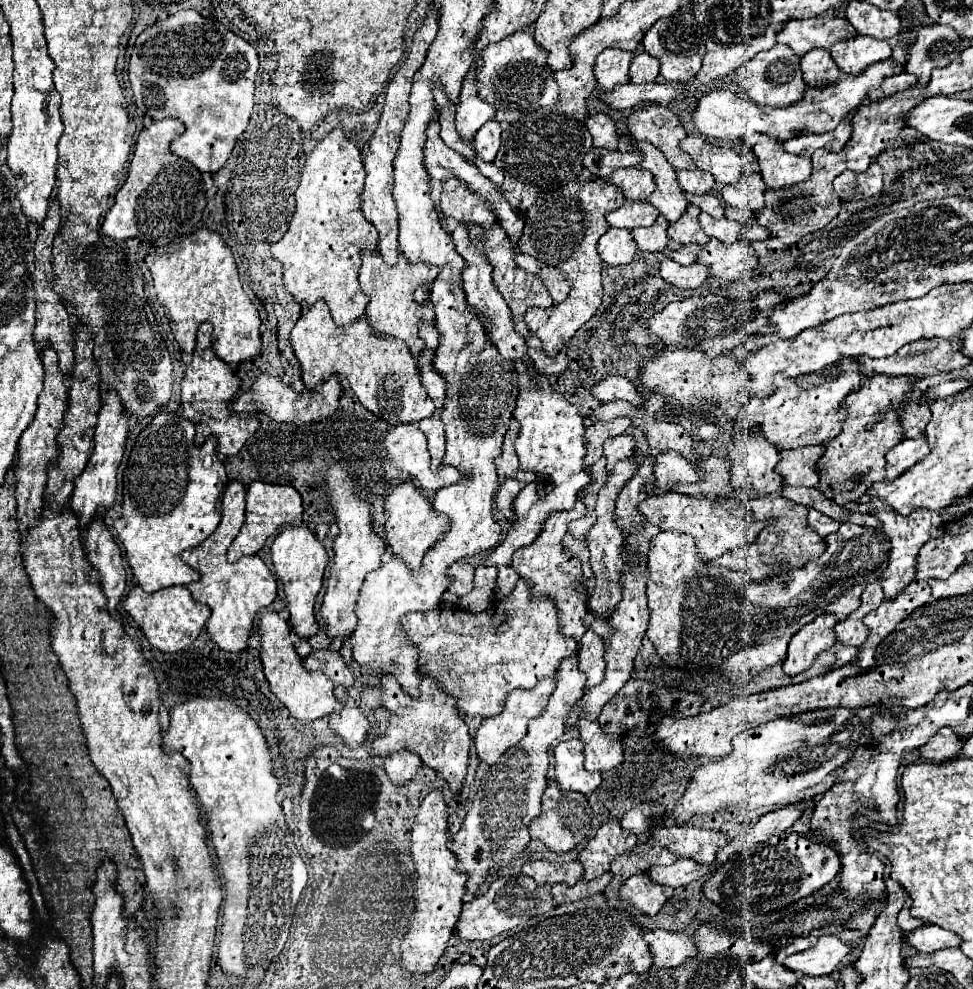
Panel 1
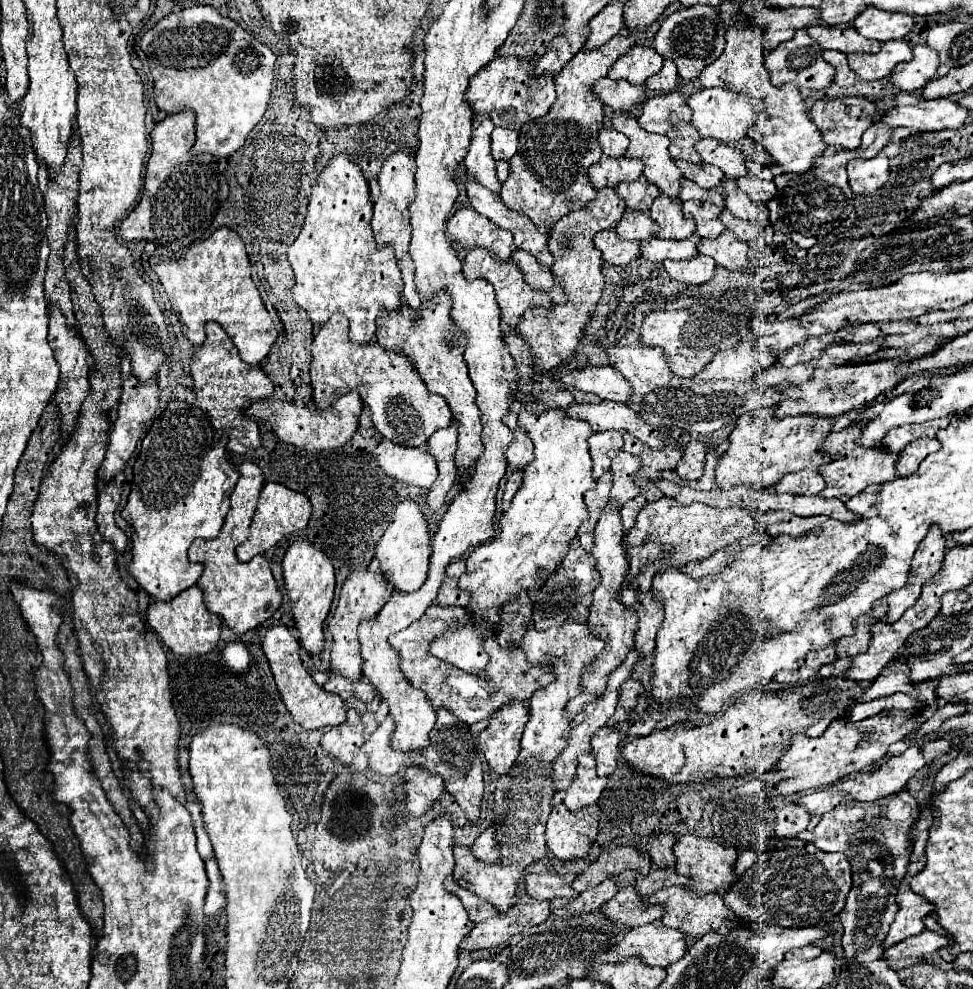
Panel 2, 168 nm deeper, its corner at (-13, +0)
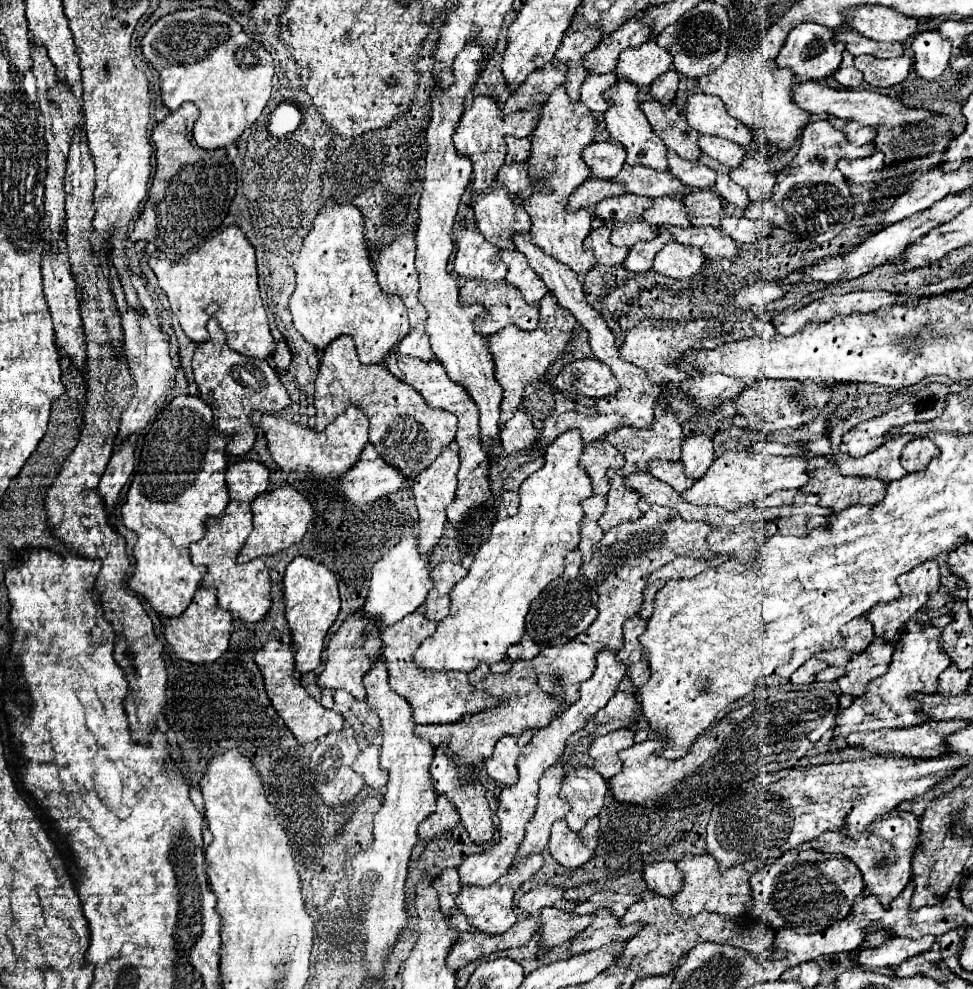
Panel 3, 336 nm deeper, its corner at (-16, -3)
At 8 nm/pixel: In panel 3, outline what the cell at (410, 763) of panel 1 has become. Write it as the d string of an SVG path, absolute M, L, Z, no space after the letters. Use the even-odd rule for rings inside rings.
M438 796L436 812L432 812L432 816L428 816L428 820L424 820L424 824L420 824L418 836L420 836L422 844L428 844L432 840L438 840L446 832L450 832L458 822L460 822L460 816L458 816L456 808L452 808L452 804L448 804L448 800L444 800L444 796Z

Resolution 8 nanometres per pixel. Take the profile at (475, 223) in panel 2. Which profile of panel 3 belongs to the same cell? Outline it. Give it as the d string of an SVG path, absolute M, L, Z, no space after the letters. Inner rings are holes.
M458 230L456 232L458 250L454 256L452 270L470 280L486 280L486 282L500 282L504 280L508 268L498 256L498 248L480 236L476 230Z

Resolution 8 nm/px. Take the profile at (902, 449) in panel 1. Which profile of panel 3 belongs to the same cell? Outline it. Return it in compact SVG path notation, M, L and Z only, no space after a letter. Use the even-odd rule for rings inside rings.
M930 438L912 440L904 446L902 464L908 472L916 472L916 470L926 468L930 464L930 460L936 458L938 454L940 454L940 450L934 446L934 442Z

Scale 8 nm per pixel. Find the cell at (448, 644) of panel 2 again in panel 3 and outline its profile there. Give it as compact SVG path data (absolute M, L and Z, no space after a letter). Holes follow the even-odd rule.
M576 430L560 434L546 450L546 464L530 474L520 486L520 512L512 518L496 520L486 544L478 548L474 554L474 562L464 580L460 580L450 592L450 612L438 622L438 628L432 638L426 638L420 648L414 652L412 660L420 670L458 670L472 672L478 664L496 664L504 660L508 646L518 644L524 634L524 618L532 600L564 572L564 556L578 546L580 540L580 520L582 508L580 502L592 496L592 482L588 474L578 466L580 452L584 450L584 442Z

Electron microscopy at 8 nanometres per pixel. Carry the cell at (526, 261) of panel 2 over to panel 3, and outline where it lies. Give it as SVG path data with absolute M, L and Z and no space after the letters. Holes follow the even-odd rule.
M500 250L500 258L508 266L508 274L506 274L508 284L516 286L528 304L542 300L542 296L548 292L548 288L536 276L536 272L532 272L532 268L528 266L528 260L524 260L524 254L520 254L518 250L514 250L514 252Z

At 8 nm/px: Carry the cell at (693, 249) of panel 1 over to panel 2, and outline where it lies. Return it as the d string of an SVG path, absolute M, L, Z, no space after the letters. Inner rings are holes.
M693 235L689 237L689 241L673 241L673 239L647 239L641 241L641 257L653 261L653 263L661 263L665 259L691 259L695 255L699 255L697 245L699 245L701 237Z

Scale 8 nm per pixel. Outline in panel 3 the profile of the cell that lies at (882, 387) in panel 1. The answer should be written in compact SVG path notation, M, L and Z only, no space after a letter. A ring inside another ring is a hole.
M826 466L818 472L814 472L806 486L800 488L804 494L818 494L820 506L834 510L834 514L840 514L846 506L854 504L866 504L874 508L880 500L886 496L886 484L880 484L880 480L856 480L840 476L840 470L836 466Z

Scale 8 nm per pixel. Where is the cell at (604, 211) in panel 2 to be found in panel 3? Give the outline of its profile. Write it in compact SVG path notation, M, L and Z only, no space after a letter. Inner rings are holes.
M548 294L540 300L540 320L538 320L538 328L534 332L524 332L516 326L508 326L508 328L490 336L488 344L490 344L490 354L494 360L496 380L502 384L502 390L504 390L504 398L500 404L500 420L498 420L500 428L518 410L518 406L522 402L524 388L532 382L538 382L544 376L546 368L564 352L574 324L576 324L574 316L568 310L560 308L556 304L556 298L552 294Z

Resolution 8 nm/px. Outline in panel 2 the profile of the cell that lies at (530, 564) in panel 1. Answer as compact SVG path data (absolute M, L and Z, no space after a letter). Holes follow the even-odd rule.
M567 619L557 629L535 629L533 623L525 625L525 635L519 641L519 647L527 655L529 663L545 663L551 659L551 655L557 655L559 659L555 663L555 675L557 679L533 693L531 697L531 709L529 709L529 723L525 727L523 739L521 739L521 751L515 759L511 773L499 777L497 789L495 789L495 803L493 803L493 827L497 831L497 847L501 853L501 861L497 863L485 863L477 859L471 853L471 847L457 845L453 849L455 853L455 881L459 887L471 891L473 895L481 897L483 901L495 905L499 913L505 913L509 905L513 905L517 881L525 873L525 869L533 863L545 857L547 845L545 845L545 823L553 809L553 763L557 761L559 753L567 747L567 735L571 731L571 719L567 717L567 703L577 697L577 693L583 691L581 677L585 673L585 667L591 665L597 655L603 651L603 641L595 637L589 629L589 623Z

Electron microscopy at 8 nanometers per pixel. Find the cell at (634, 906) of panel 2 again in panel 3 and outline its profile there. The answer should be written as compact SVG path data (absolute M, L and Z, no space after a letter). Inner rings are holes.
M600 908L600 910L596 910L592 924L570 942L568 952L572 956L576 956L576 954L598 950L612 942L626 942L638 932L638 928L640 928L640 924L620 926L618 918L612 916L612 912L608 908Z

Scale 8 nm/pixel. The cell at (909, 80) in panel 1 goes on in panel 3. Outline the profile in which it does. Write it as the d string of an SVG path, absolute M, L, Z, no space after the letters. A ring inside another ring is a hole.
M936 28L920 32L914 42L914 70L924 80L936 80L948 66L950 60L950 42L940 36Z

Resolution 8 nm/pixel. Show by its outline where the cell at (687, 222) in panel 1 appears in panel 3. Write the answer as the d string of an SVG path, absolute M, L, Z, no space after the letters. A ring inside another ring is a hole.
M706 188L706 190L696 190L696 192L690 192L694 194L692 198L688 198L686 202L686 208L692 210L690 214L690 222L694 226L714 226L718 228L720 226L720 218L722 216L732 216L734 214L734 206L724 202L714 190Z

